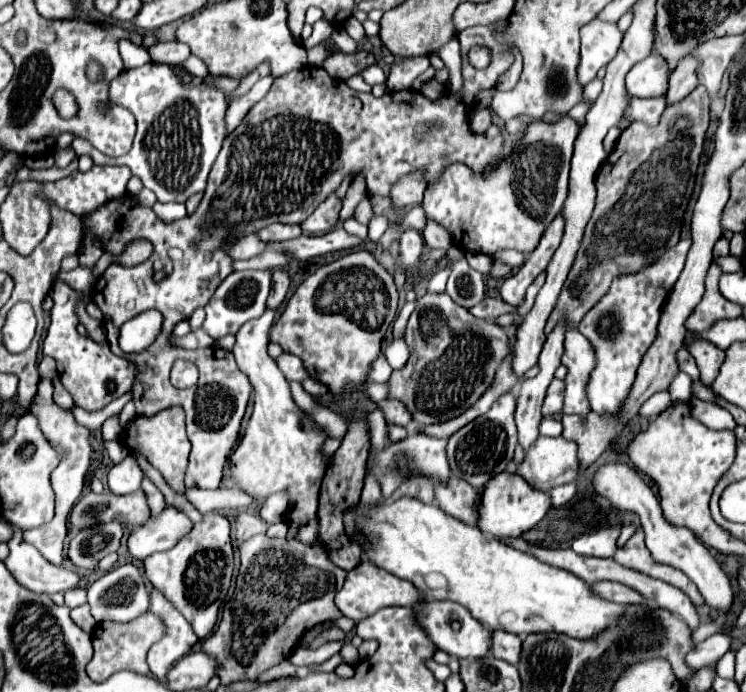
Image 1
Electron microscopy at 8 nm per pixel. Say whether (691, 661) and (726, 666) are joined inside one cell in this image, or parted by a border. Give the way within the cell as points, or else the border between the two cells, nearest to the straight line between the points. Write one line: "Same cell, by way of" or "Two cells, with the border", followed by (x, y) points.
Two cells, with the border (716, 670), (719, 660), (729, 650), (733, 649)

